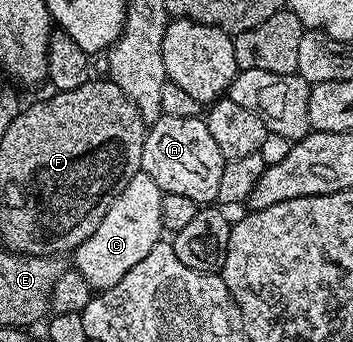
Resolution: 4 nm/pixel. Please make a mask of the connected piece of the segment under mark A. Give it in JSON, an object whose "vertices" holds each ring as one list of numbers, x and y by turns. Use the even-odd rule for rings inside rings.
{"vertices":[[162,115,146,130,141,169,148,173,151,181,155,181,155,185,159,185,161,192,166,195,179,193,179,197,191,197,191,201,199,205,216,204,219,180,223,178,226,162,204,118]]}

